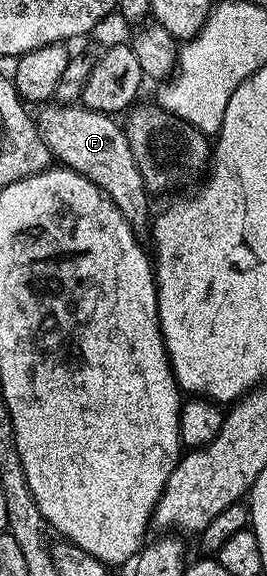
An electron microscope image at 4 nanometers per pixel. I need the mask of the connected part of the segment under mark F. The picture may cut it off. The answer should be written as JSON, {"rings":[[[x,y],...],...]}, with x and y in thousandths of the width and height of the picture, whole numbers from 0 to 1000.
{"rings":[[[172,182],[146,193],[157,194],[135,200],[142,229],[165,252],[180,252],[191,271],[228,288],[330,307],[330,314],[360,319],[423,349],[434,363],[449,363],[491,394],[543,396],[569,380],[569,339],[539,321],[539,307],[524,307],[524,293],[509,286],[509,273],[494,273],[494,252],[479,252],[461,215],[431,201],[333,193],[303,182]]]}

